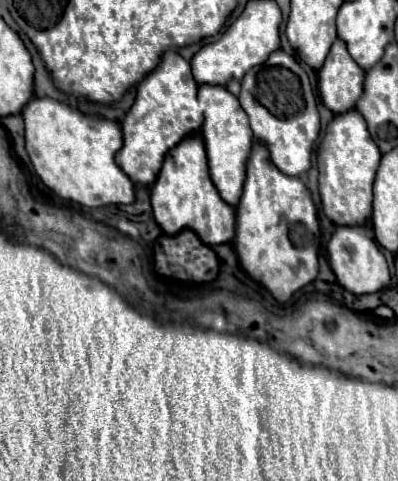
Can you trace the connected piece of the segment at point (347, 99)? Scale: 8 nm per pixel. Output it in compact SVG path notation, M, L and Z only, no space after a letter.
M335 40L319 70L319 94L323 104L333 114L351 110L359 94L363 94L363 78L365 70L349 56L347 44Z

